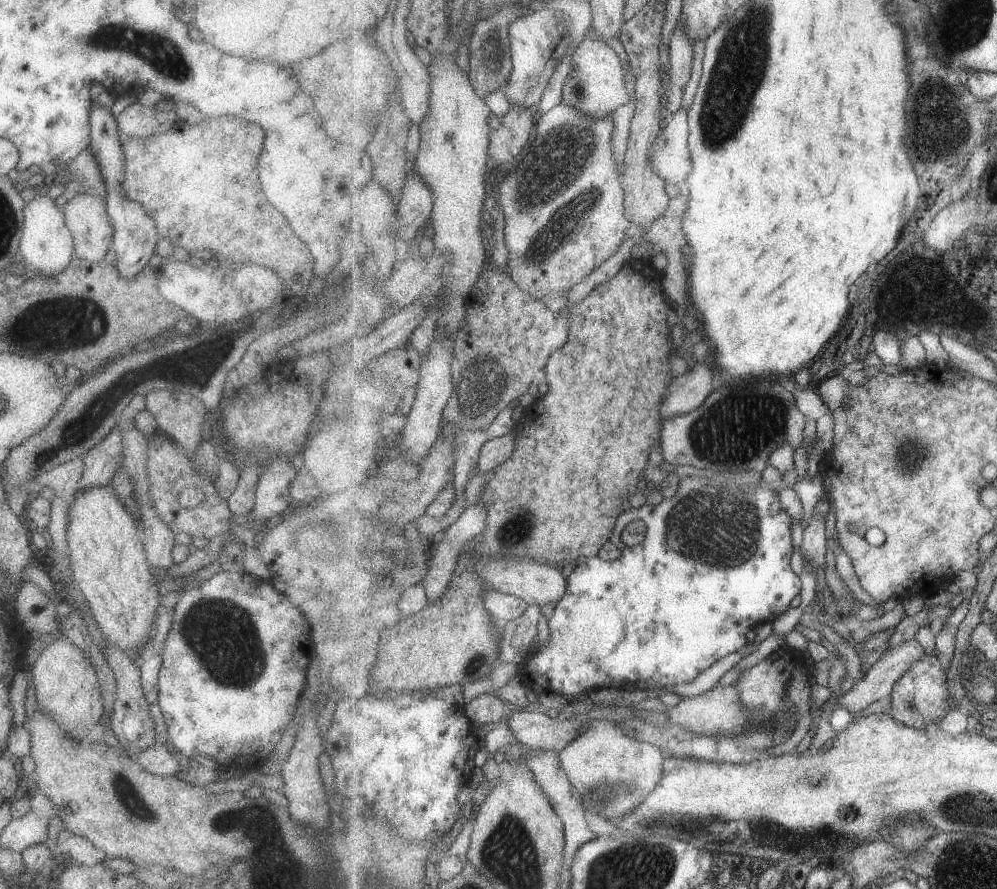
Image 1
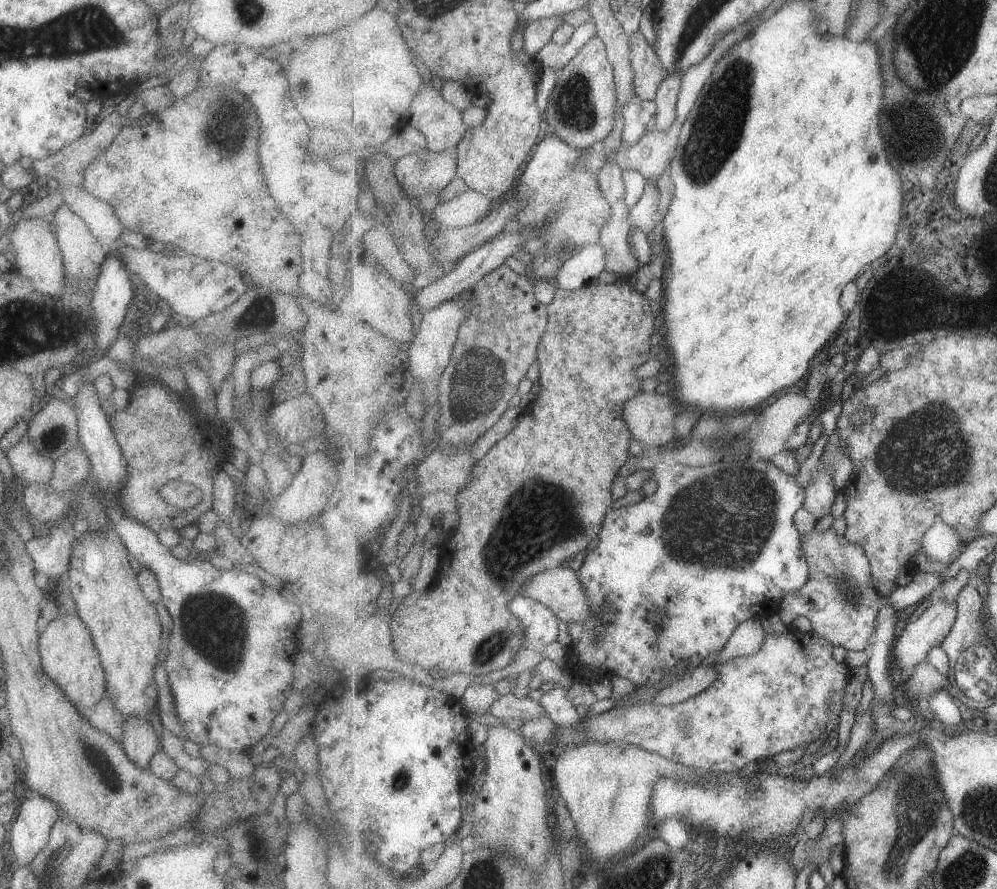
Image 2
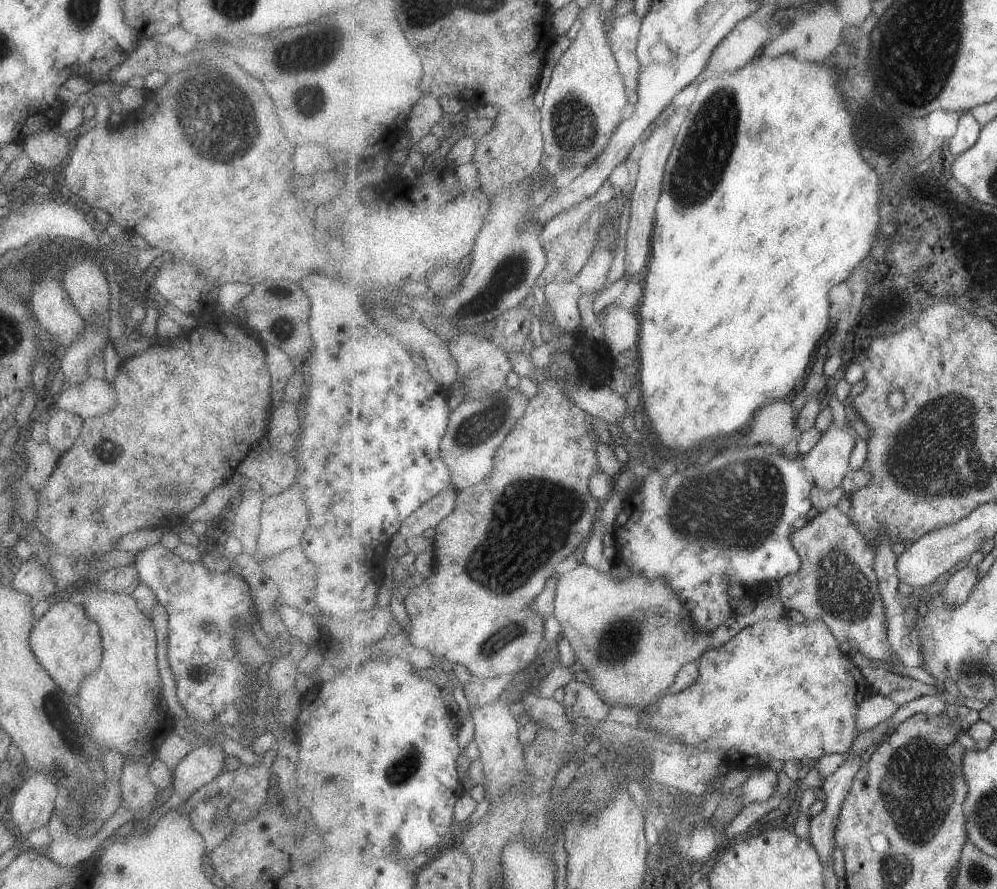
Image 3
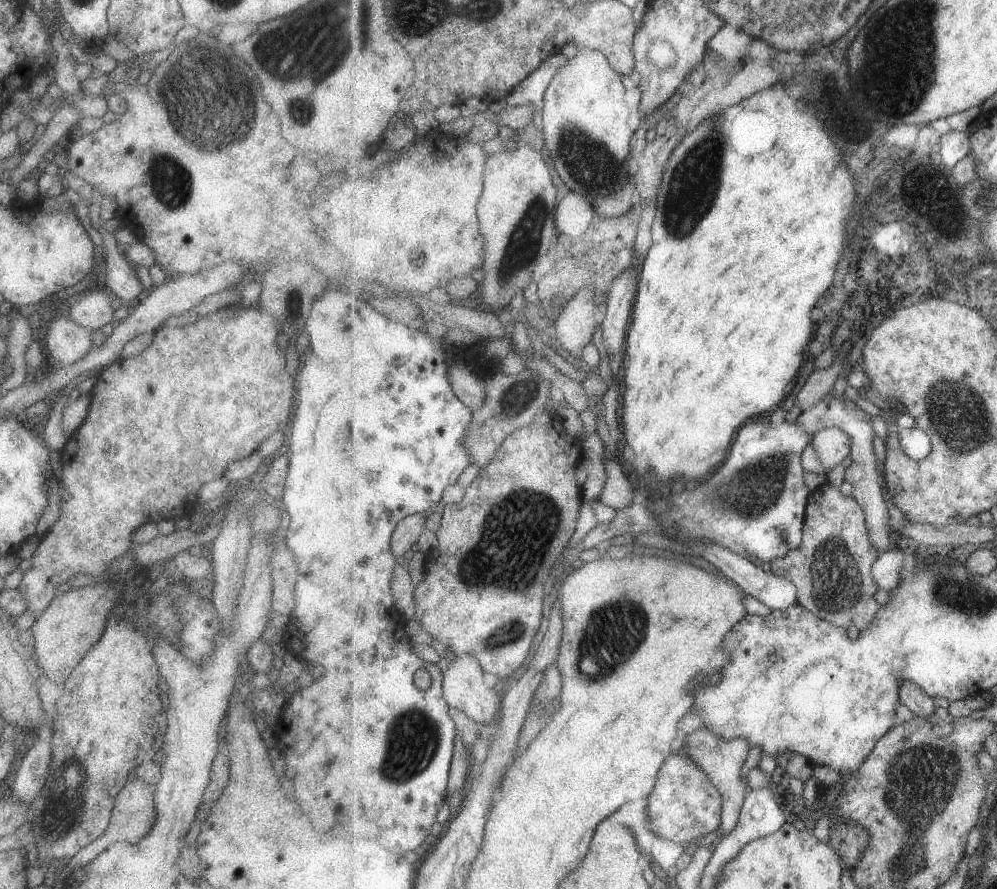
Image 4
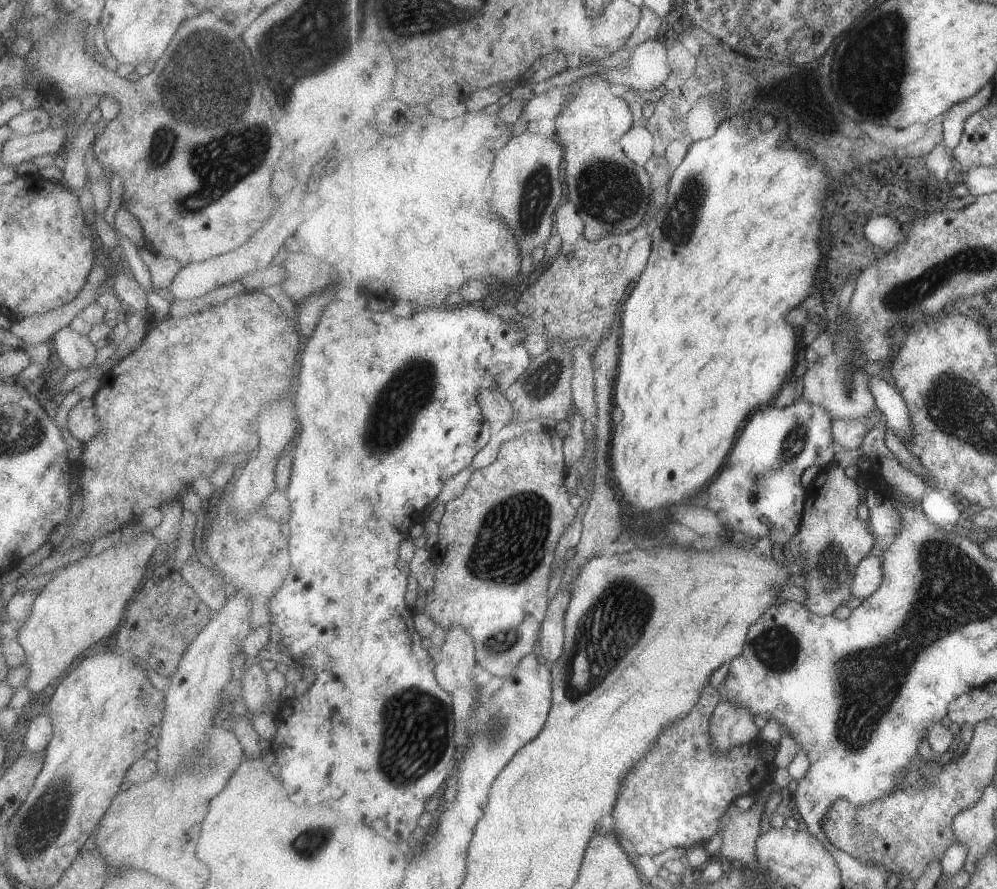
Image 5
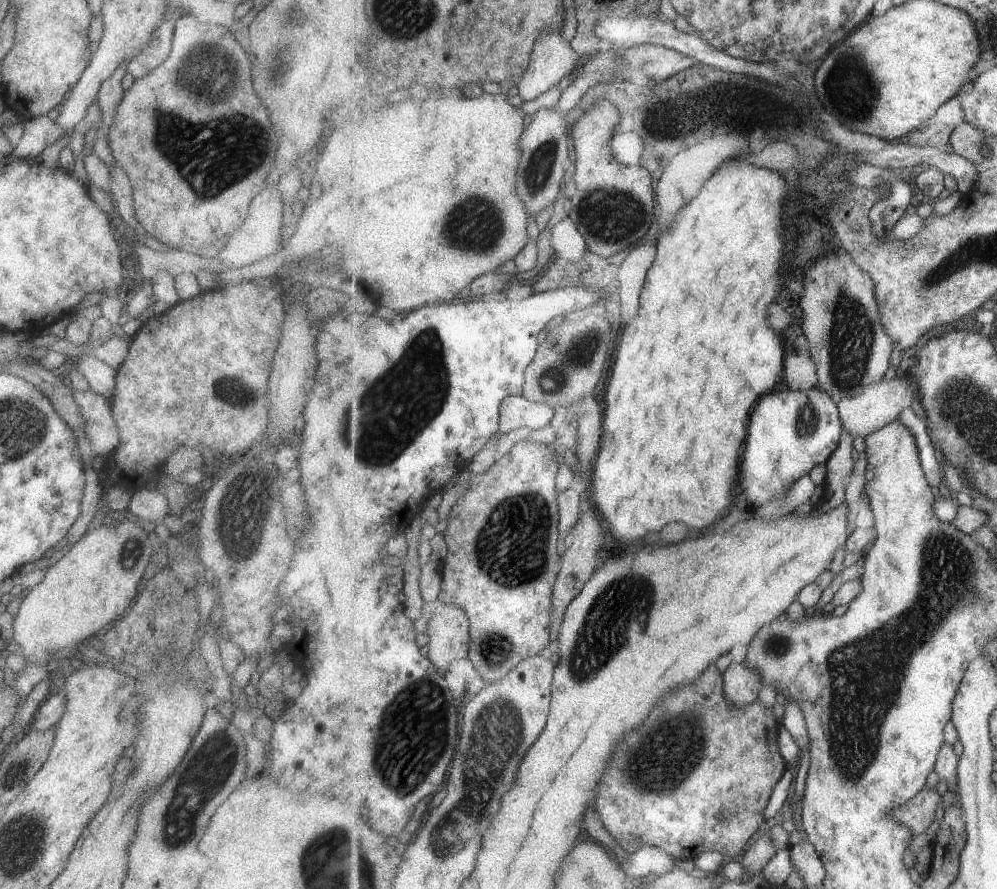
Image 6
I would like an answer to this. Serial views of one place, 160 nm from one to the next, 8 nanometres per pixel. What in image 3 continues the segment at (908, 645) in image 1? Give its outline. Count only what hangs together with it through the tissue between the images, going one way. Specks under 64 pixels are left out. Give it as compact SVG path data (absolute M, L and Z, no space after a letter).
M967 566L958 570L949 580L944 589L942 599L947 602L947 608L963 606L981 579L977 578L977 566Z

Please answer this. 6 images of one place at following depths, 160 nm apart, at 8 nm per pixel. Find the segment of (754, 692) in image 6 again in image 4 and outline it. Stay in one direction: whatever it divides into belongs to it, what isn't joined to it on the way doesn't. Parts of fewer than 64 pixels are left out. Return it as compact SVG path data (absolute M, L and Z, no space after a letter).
M701 727L682 738L682 744L685 746L686 754L691 756L693 762L703 770L705 777L721 790L721 796L724 799L724 810L721 813L723 823L719 826L717 833L711 839L712 843L720 841L725 836L729 836L737 828L745 803L748 786L741 780L741 768L749 756L749 750L752 749L749 740L737 738L737 740L725 740L719 734L715 734L711 728Z

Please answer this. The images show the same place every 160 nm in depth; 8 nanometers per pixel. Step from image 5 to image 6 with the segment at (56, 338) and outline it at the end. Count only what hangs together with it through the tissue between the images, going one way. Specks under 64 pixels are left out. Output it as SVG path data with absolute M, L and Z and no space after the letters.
M89 350L84 355L75 357L75 369L83 375L90 386L90 390L109 400L114 393L116 385L115 373L110 366L101 362L95 356L89 354Z

